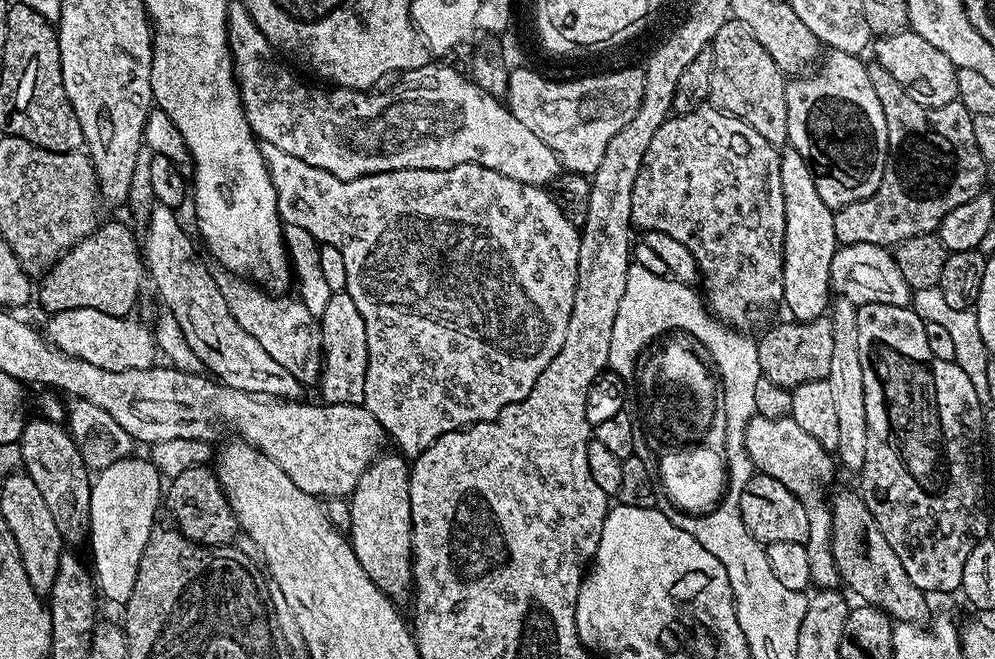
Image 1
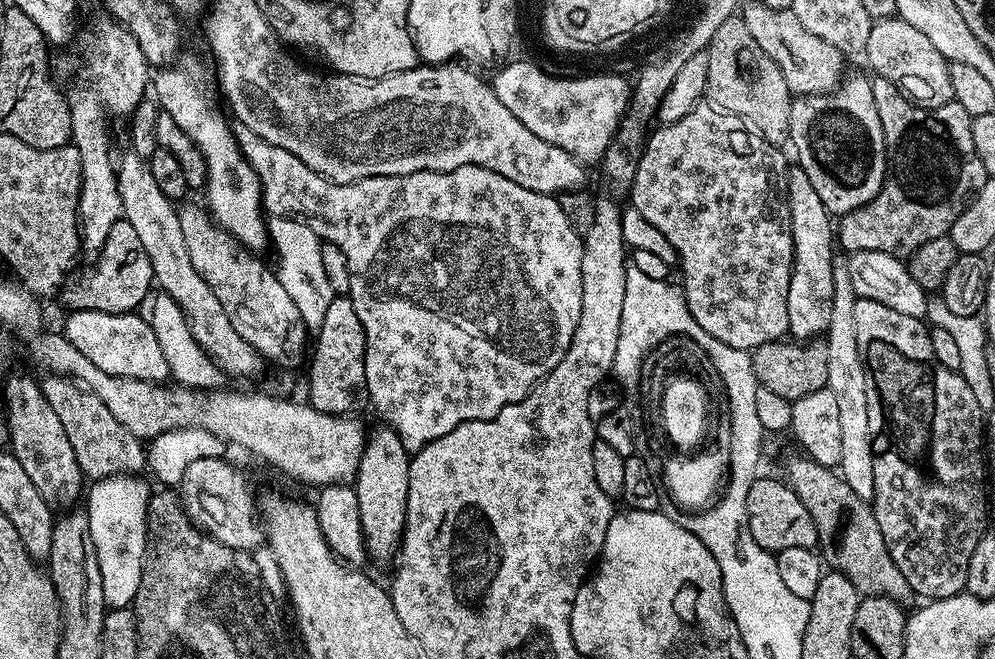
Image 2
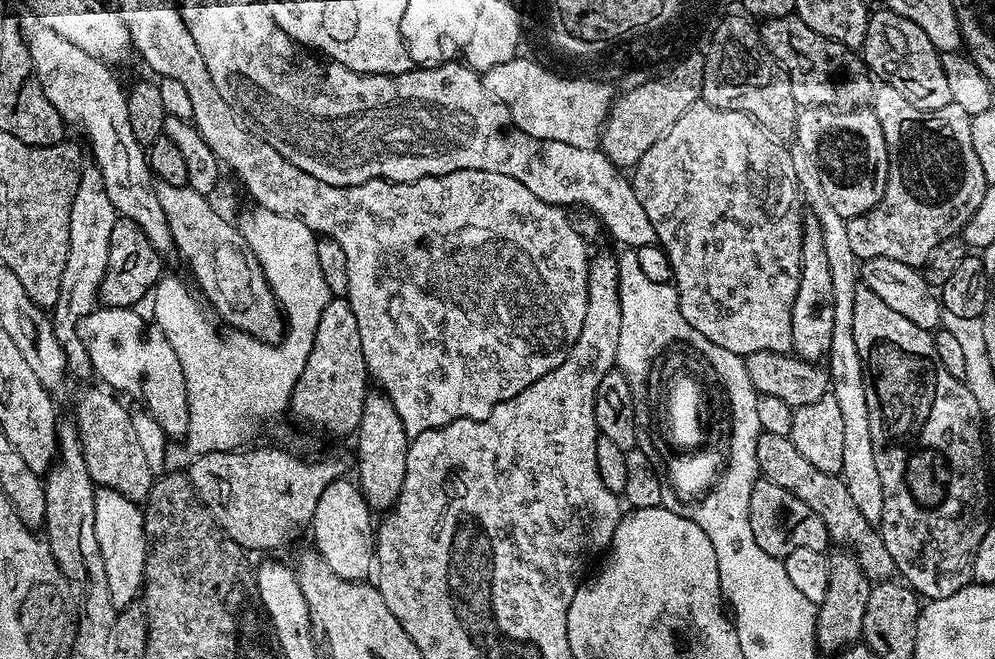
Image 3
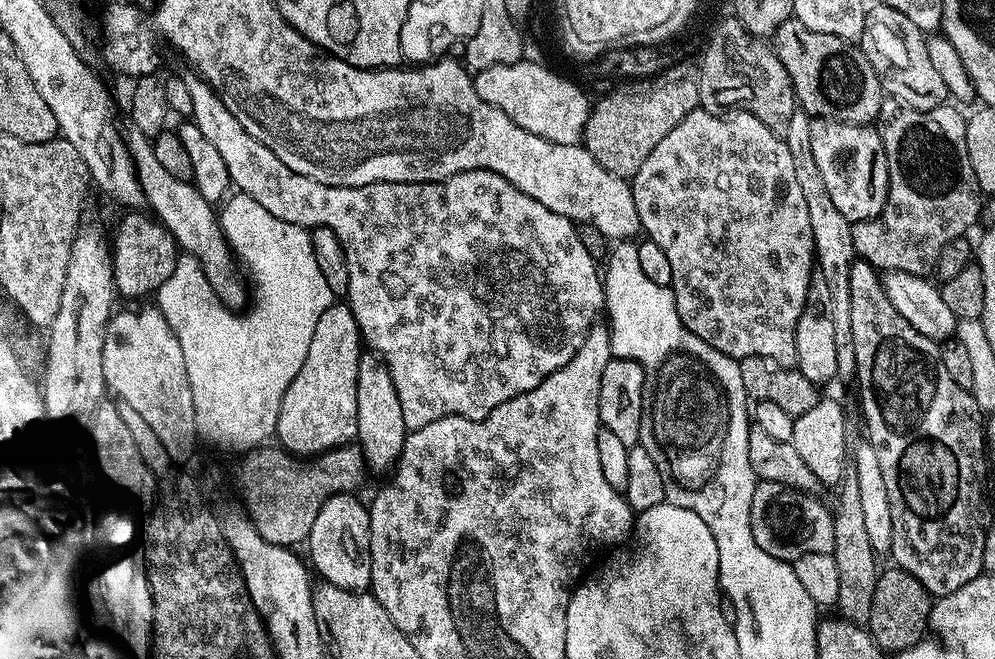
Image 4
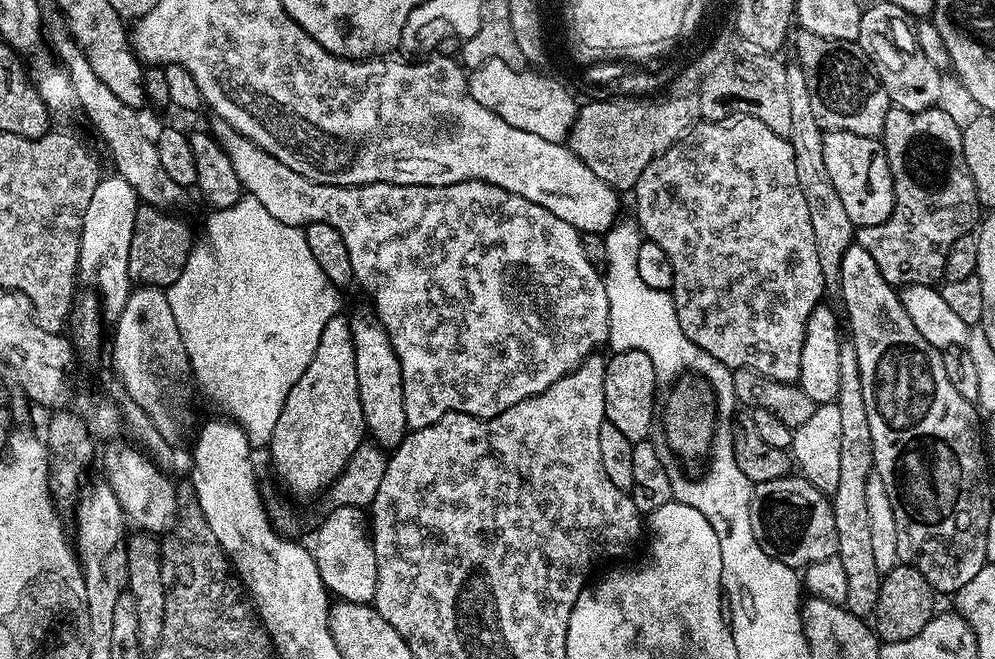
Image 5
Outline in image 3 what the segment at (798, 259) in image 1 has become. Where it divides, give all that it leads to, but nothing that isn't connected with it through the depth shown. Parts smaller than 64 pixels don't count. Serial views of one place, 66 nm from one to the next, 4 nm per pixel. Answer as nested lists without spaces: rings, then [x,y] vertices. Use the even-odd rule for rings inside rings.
[[[808,214],[804,218],[802,274],[792,315],[792,352],[804,360],[823,361],[830,350],[830,334],[834,334],[834,285],[822,243],[822,226],[818,226],[818,218]]]

